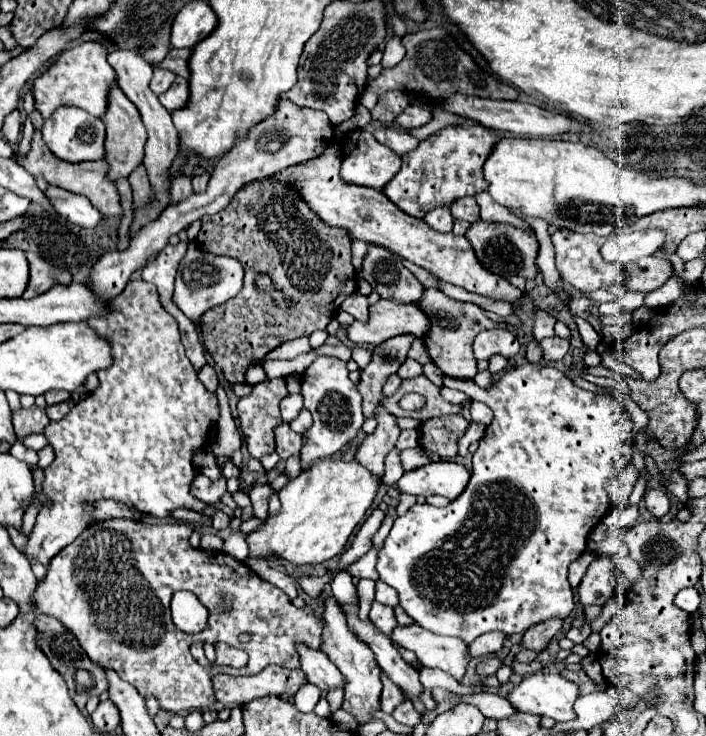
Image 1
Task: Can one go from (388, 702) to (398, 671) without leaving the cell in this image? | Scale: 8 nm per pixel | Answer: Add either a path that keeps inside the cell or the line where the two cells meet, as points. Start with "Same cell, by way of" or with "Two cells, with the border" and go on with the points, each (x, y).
Two cells, with the border (382, 672), (385, 672), (389, 679), (401, 689), (405, 694), (406, 700)

